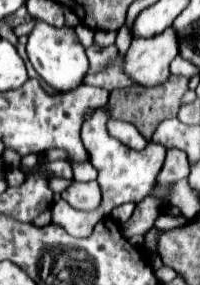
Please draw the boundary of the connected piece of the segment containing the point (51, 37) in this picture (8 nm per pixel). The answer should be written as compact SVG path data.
M35 19L35 27L33 27L33 31L29 35L29 43L27 43L27 55L29 55L29 61L35 67L35 71L41 75L41 79L55 91L67 93L69 89L81 85L89 71L89 61L87 61L85 49L79 43L75 31L67 29L67 27L59 27L59 29L51 27L51 25L43 23L41 19Z

